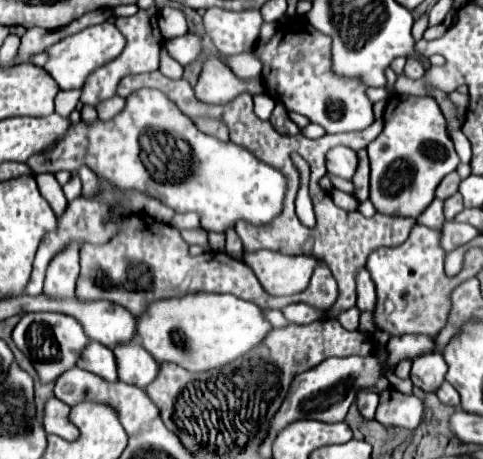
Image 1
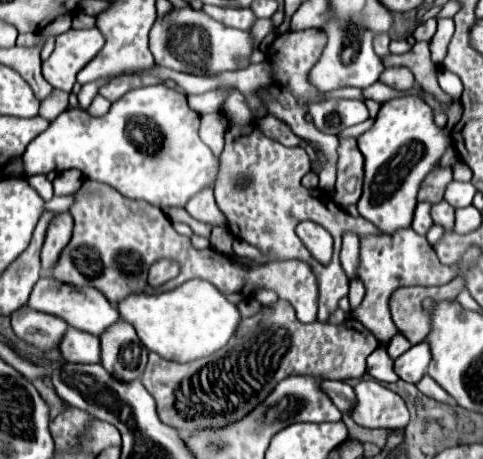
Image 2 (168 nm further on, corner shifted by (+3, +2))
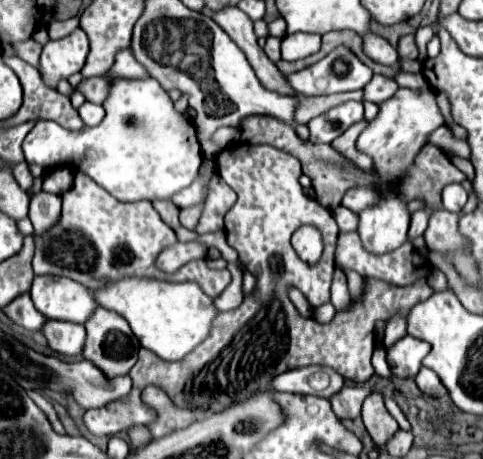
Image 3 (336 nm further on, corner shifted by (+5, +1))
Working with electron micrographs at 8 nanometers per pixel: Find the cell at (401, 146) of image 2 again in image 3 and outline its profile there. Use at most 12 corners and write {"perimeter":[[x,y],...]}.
{"perimeter":[[400,87],[356,141],[378,201],[358,213],[368,251],[408,239],[400,181],[444,125],[432,91]]}

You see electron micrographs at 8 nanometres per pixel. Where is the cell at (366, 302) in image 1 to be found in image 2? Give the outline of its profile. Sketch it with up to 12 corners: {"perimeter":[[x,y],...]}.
{"perimeter":[[344,232],[340,260],[348,278],[356,278],[360,240]]}

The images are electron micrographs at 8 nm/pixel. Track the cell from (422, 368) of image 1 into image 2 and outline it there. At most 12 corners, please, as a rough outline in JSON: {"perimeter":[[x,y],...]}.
{"perimeter":[[420,342],[394,360],[394,372],[416,384],[432,360]]}

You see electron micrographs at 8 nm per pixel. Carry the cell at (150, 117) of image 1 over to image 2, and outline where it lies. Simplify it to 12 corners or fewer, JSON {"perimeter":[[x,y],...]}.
{"perimeter":[[166,84],[64,110],[26,176],[78,168],[132,200],[214,184],[200,116]]}

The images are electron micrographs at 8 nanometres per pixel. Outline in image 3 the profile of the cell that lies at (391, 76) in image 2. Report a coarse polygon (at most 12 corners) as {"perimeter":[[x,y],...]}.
{"perimeter":[[374,75],[364,101],[382,103],[400,87],[392,77]]}

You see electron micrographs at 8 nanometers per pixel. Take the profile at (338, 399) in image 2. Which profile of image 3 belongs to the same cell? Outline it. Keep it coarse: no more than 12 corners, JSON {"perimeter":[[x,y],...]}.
{"perimeter":[[320,365],[290,369],[276,391],[334,397],[344,377]]}

